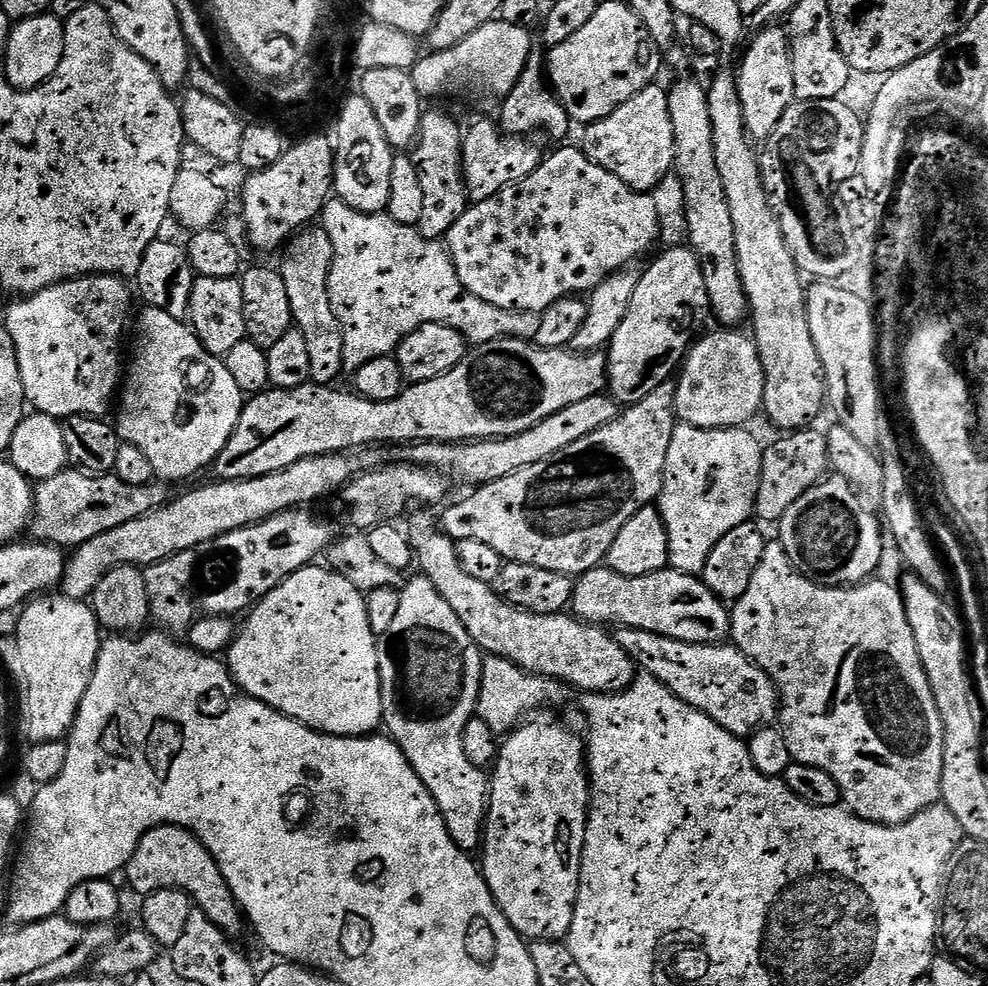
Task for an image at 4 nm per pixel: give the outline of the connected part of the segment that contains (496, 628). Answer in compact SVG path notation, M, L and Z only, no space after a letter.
M413 511L412 521L406 524L415 563L418 568L420 564L419 571L430 582L434 582L438 594L450 602L450 607L454 614L458 614L462 626L466 626L466 634L474 638L481 652L488 656L506 658L523 672L559 680L568 686L573 684L574 687L581 688L581 693L584 694L623 692L632 684L638 675L638 666L630 654L618 646L611 631L572 614L538 614L503 600L493 585L478 582L478 578L473 578L466 574L466 570L462 570L462 562L458 562L456 541L444 533L437 517L432 517L428 512L431 511Z

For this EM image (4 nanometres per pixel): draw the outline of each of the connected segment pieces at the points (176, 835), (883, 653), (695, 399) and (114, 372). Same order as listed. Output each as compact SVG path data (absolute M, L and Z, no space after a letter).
M163 824L147 832L130 858L126 875L129 886L141 892L140 896L144 898L167 888L179 888L187 892L195 907L207 914L230 937L239 937L239 932L246 928L246 917L236 903L226 878L222 878L218 862L194 833L177 824Z
M779 542L765 543L762 562L758 562L758 570L754 570L754 578L750 578L750 587L746 589L746 594L742 594L742 598L738 598L731 605L732 635L730 640L742 654L749 656L776 683L778 727L786 738L786 746L790 746L793 761L806 766L818 766L818 770L826 770L826 774L830 774L830 778L838 782L840 799L846 805L847 811L854 813L855 816L860 816L875 824L901 824L914 818L922 810L941 803L944 727L934 700L930 678L922 664L914 630L908 621L904 597L901 596L900 589L895 583L887 584L884 580L876 579L869 578L862 584L851 586L821 584L811 575L801 572Z
M740 330L720 331L724 332L701 335L678 369L676 414L685 424L699 428L738 428L747 425L747 420L754 419L756 411L763 409L764 367L755 339L736 332Z
M93 274L90 276L78 276L75 280L63 280L61 284L55 284L49 288L43 288L27 298L16 298L12 305L8 308L2 320L2 327L8 332L8 336L12 339L12 345L16 351L18 358L18 370L22 378L22 386L24 387L24 398L29 405L32 404L37 413L45 416L55 416L57 418L67 418L69 416L99 416L107 417L109 414L108 407L113 407L114 397L117 395L118 389L122 384L122 364L120 368L120 343L124 340L124 327L128 324L128 311L132 308L132 296L134 300L134 292L130 287L127 279L119 276L106 276L103 274Z

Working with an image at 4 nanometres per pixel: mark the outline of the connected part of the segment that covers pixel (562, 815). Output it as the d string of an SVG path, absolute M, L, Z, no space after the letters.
M530 720L521 723L501 743L500 754L490 772L488 817L484 820L482 837L482 871L502 914L506 914L519 936L528 942L564 940L574 918L580 889L580 863L592 799L586 744L581 733L579 736L571 732L556 720Z

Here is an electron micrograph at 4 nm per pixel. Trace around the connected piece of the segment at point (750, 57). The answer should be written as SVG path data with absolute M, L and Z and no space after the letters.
M767 26L759 29L755 35L748 53L744 56L744 61L738 64L736 85L738 86L738 98L742 102L742 118L746 122L749 137L753 141L764 142L774 130L774 126L778 126L782 114L786 114L788 107L796 100L794 66L792 65L792 43L788 41L787 31L783 27Z

